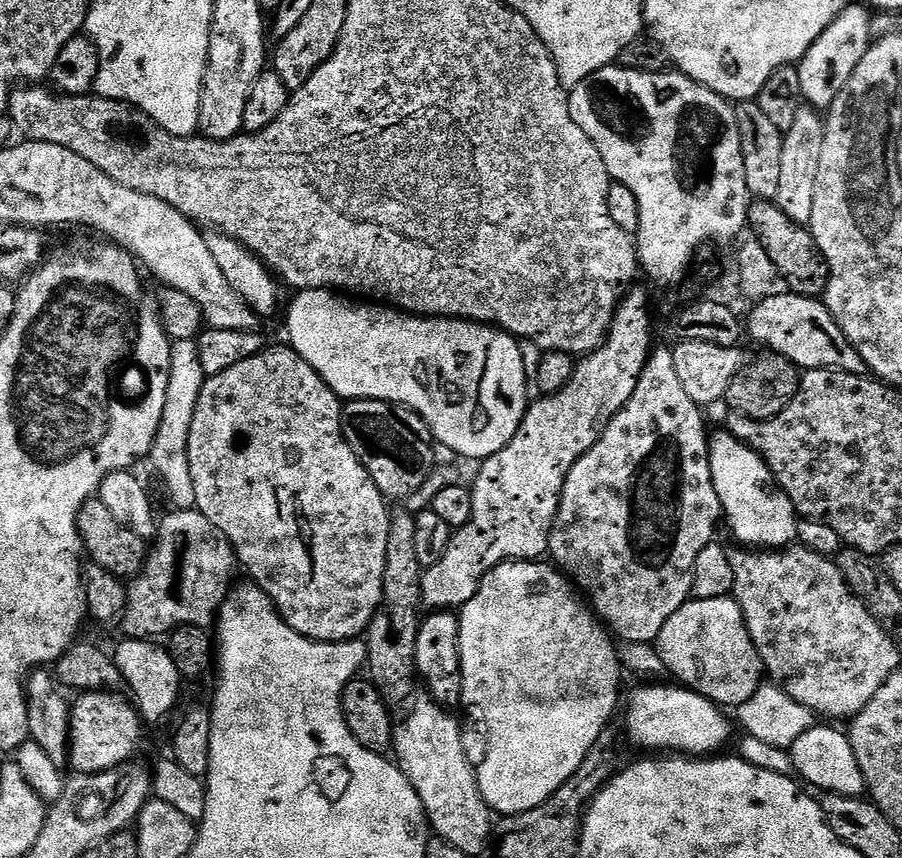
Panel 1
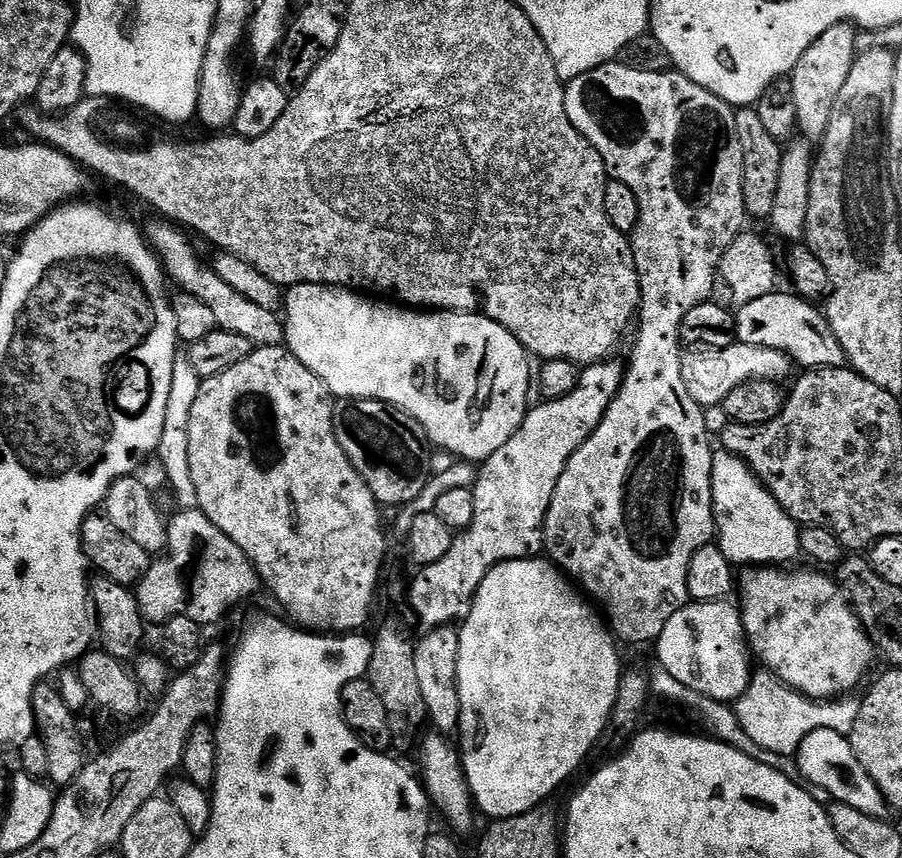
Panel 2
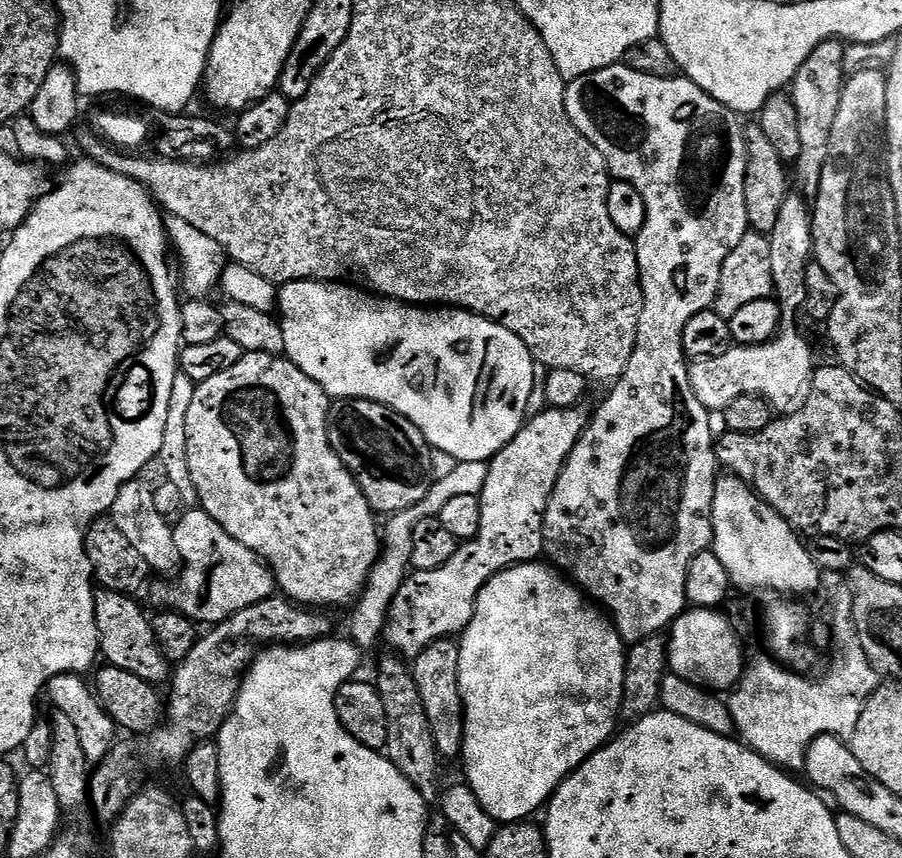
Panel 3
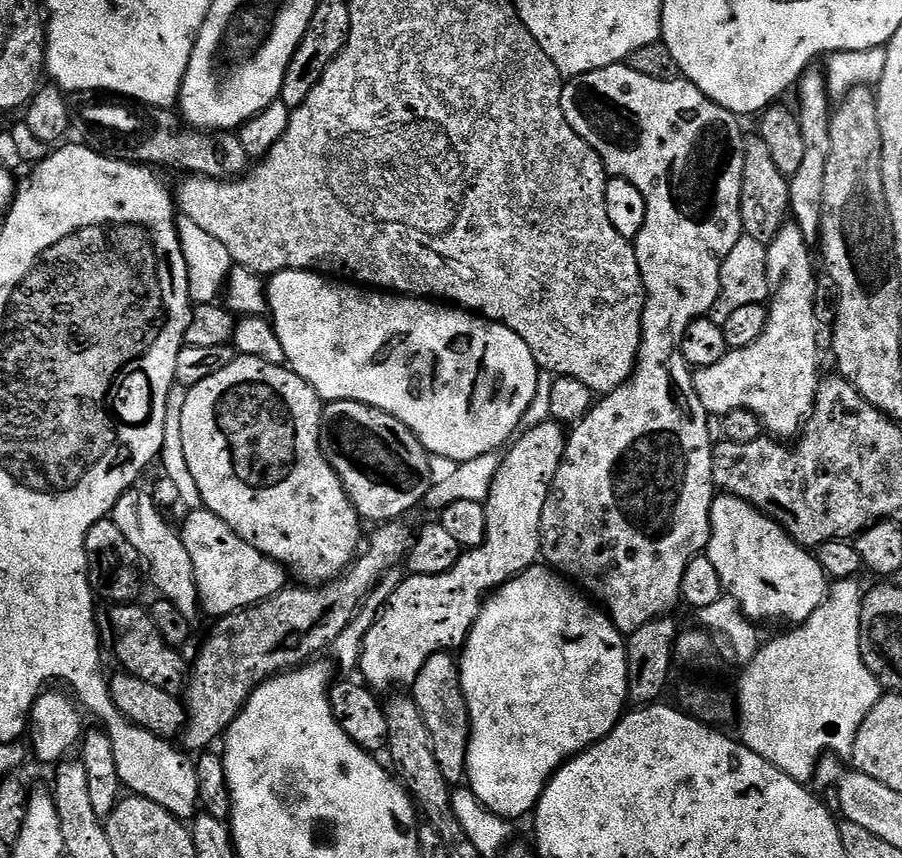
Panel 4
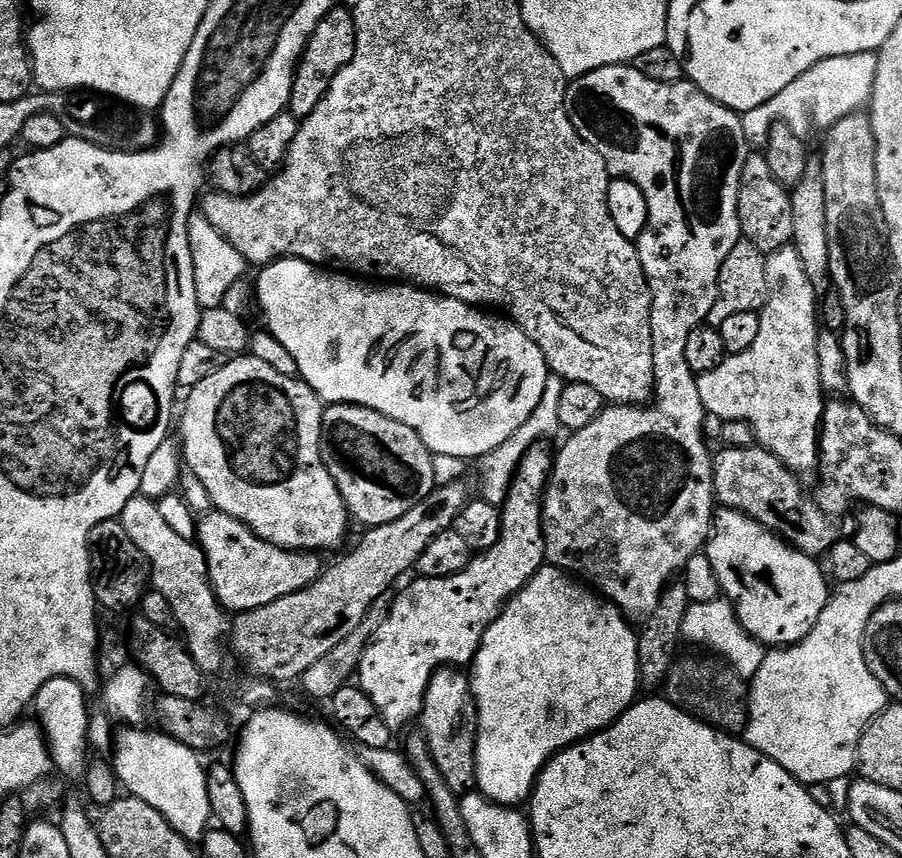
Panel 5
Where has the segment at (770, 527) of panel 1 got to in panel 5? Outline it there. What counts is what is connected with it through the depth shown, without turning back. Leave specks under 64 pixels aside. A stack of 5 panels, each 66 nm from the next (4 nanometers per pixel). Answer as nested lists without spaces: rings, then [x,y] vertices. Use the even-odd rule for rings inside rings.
[[[720,508],[713,515],[712,535],[708,537],[706,555],[710,558],[710,566],[714,566],[714,574],[718,574],[721,593],[731,600],[733,606],[736,607],[736,613],[742,622],[742,626],[755,640],[759,640],[765,646],[787,646],[789,644],[796,644],[802,638],[806,638],[806,634],[810,634],[810,630],[814,630],[814,622],[818,622],[818,614],[822,614],[822,610],[826,606],[830,595],[830,581],[824,575],[823,567],[813,557],[807,556],[805,552],[799,552],[797,548],[792,547],[781,536],[777,536],[775,532],[771,532],[766,526],[754,522],[754,518],[750,518],[741,512],[736,512],[732,508]]]

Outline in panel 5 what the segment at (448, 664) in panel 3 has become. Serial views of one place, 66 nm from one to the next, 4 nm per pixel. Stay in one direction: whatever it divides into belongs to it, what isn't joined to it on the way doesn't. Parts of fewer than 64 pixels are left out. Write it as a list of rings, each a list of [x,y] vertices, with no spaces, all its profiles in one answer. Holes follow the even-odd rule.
[[[459,667],[440,668],[430,678],[424,694],[424,705],[418,717],[419,731],[430,746],[430,754],[434,758],[434,766],[438,766],[442,778],[450,785],[450,790],[458,797],[464,796],[476,788],[476,700],[472,696],[472,682],[464,676]]]

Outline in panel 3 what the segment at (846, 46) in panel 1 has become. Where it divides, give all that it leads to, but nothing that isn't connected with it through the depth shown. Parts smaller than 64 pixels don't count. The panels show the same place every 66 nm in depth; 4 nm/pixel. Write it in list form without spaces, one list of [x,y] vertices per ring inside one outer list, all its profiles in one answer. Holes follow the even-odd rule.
[[[837,39],[822,42],[810,58],[802,62],[790,85],[794,110],[798,110],[798,142],[802,142],[802,154],[794,162],[794,180],[800,183],[799,191],[808,198],[816,196],[818,182],[822,180],[822,166],[830,154],[830,130],[834,130],[834,117],[838,114],[838,102],[846,79],[845,51],[845,45]]]

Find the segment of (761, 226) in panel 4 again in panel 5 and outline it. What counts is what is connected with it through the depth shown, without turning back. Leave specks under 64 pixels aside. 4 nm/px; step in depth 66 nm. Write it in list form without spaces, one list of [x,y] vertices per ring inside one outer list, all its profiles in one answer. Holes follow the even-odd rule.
[[[749,154],[746,158],[746,166],[742,166],[742,182],[738,186],[738,218],[740,219],[740,231],[743,239],[750,241],[761,252],[777,252],[792,244],[794,234],[794,210],[792,209],[792,198],[789,189],[774,178],[770,171],[770,162],[767,155]]]

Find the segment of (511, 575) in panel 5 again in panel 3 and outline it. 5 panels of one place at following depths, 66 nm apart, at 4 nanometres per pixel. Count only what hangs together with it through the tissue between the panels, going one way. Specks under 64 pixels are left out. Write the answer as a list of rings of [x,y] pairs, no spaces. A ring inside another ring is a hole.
[[[584,406],[547,407],[522,425],[515,438],[487,461],[486,482],[479,494],[482,522],[478,526],[476,537],[473,540],[463,541],[457,547],[454,558],[446,562],[446,566],[425,572],[413,571],[392,600],[383,639],[389,640],[401,657],[414,658],[435,640],[459,637],[474,614],[476,599],[487,580],[494,578],[494,574],[498,574],[503,568],[513,568],[515,564],[531,564],[541,559],[544,551],[544,515],[550,502],[550,494],[558,482],[560,471],[568,461],[568,455],[579,442],[580,435],[588,428],[589,419],[589,409],[584,409]]]

